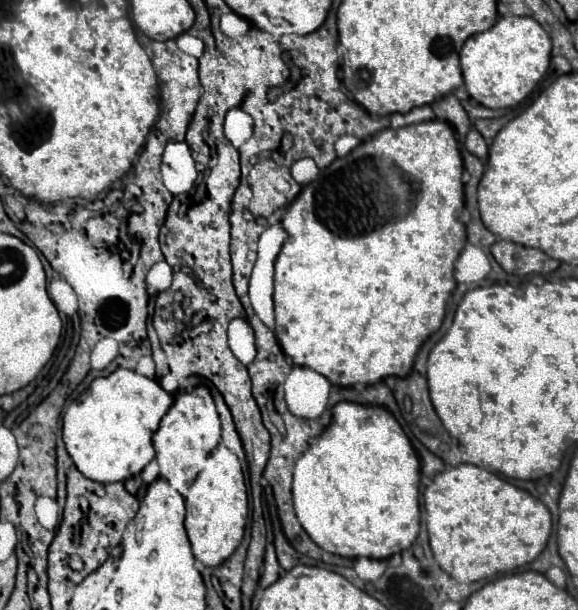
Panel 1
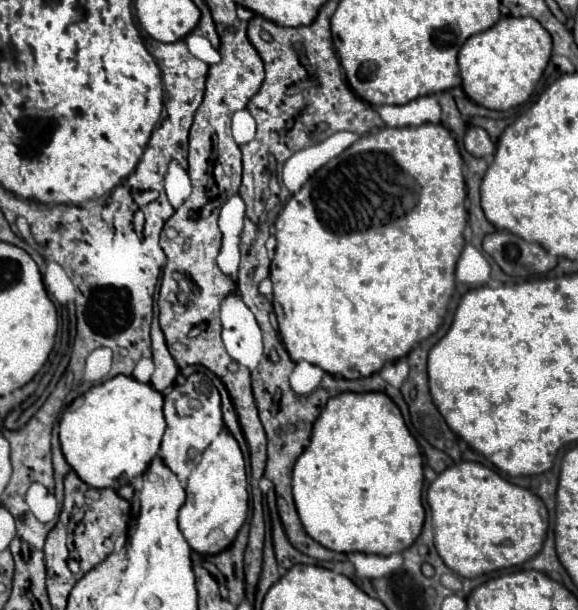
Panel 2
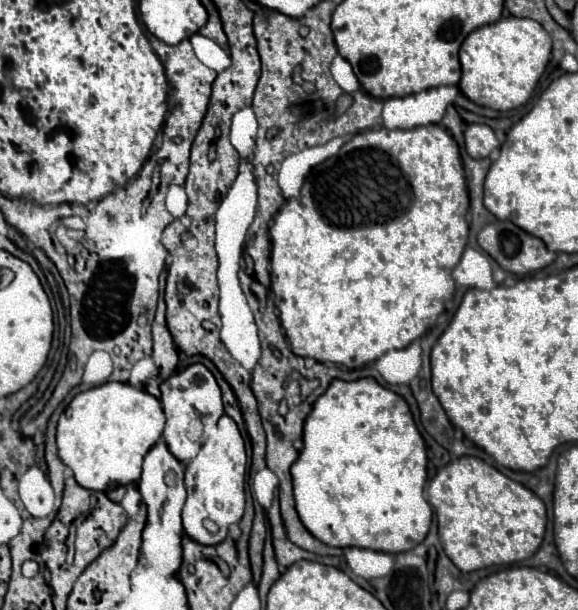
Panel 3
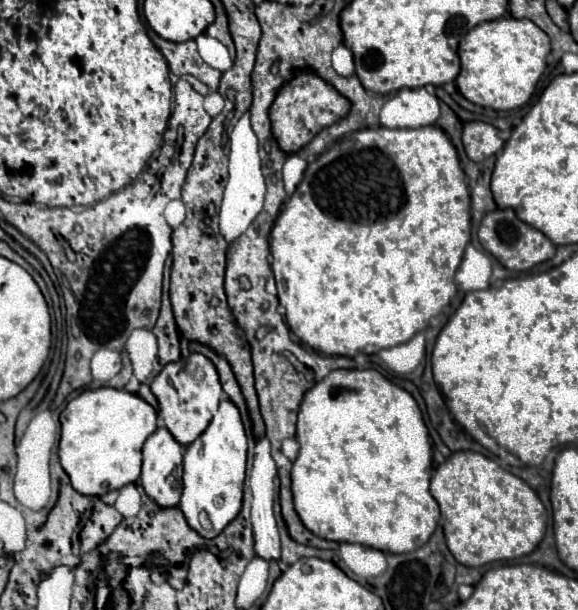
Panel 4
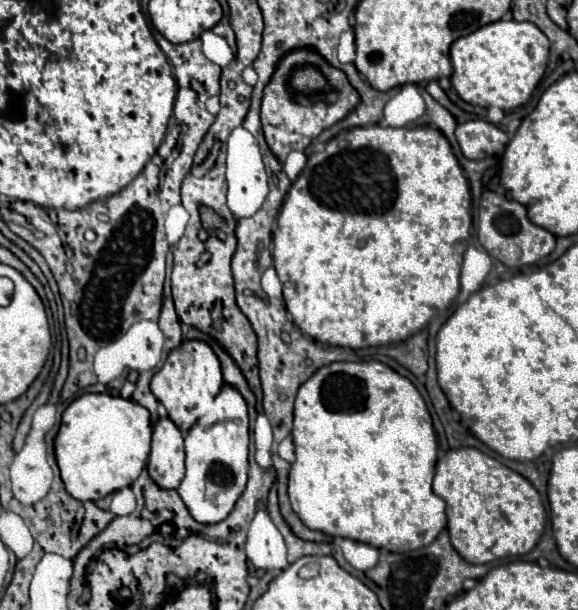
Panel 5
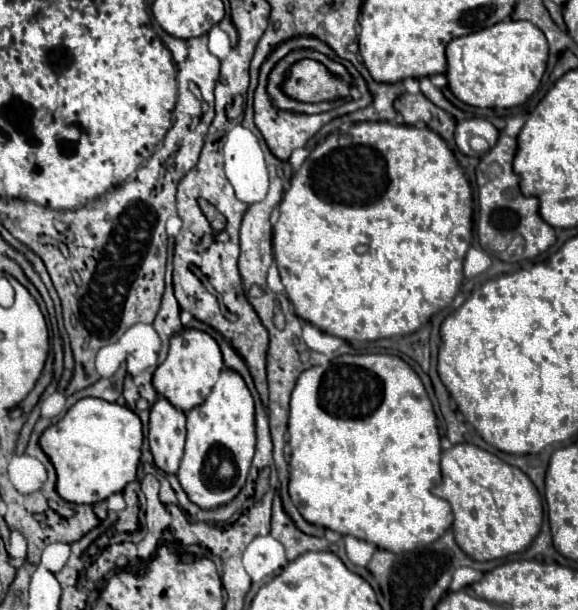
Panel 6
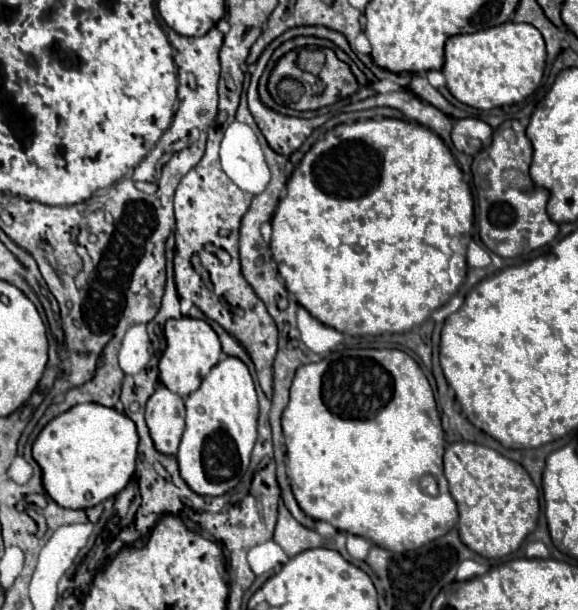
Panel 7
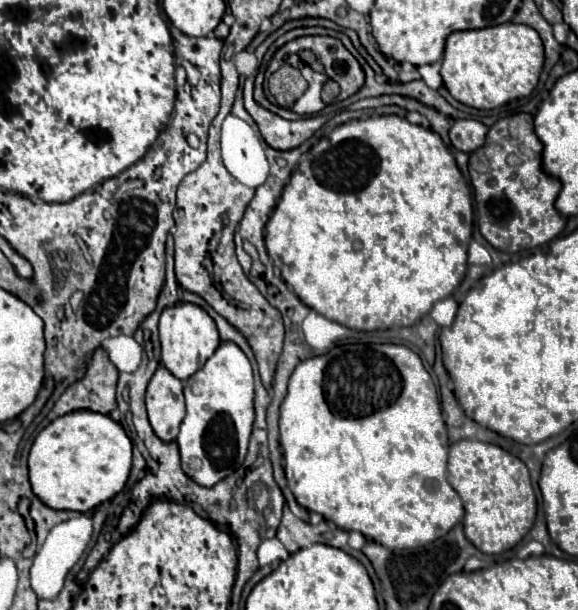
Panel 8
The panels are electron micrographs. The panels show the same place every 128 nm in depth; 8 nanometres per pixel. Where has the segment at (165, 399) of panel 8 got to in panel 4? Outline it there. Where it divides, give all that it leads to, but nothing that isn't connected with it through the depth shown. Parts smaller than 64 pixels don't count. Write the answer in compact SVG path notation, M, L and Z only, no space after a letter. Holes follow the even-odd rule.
M160 426L142 448L142 474L140 486L160 508L176 508L182 496L182 446L172 438L172 434Z

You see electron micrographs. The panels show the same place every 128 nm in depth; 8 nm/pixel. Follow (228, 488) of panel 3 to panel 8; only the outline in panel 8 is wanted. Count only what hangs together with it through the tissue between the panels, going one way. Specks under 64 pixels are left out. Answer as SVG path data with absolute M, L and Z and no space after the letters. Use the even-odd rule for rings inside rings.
M222 342L214 356L184 382L184 399L186 416L176 438L182 470L196 484L212 488L242 466L248 450L254 424L254 384L246 354L236 344Z

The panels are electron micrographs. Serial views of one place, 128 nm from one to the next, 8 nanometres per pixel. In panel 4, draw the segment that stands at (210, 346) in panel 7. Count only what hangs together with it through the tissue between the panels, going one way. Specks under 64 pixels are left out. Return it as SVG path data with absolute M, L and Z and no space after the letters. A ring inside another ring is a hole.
M192 354L186 360L178 360L174 364L166 364L164 370L154 378L152 392L158 398L160 404L160 416L164 420L164 426L174 436L174 440L180 446L190 446L210 424L218 404L222 402L222 386L218 380L218 372L214 364L202 356Z

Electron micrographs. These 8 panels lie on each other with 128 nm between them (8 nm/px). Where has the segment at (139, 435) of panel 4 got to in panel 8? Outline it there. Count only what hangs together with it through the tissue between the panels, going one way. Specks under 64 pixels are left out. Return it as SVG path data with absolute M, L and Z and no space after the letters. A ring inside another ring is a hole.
M74 410L52 420L36 436L28 468L32 490L46 506L88 512L124 488L132 468L132 442L124 426L108 414Z

